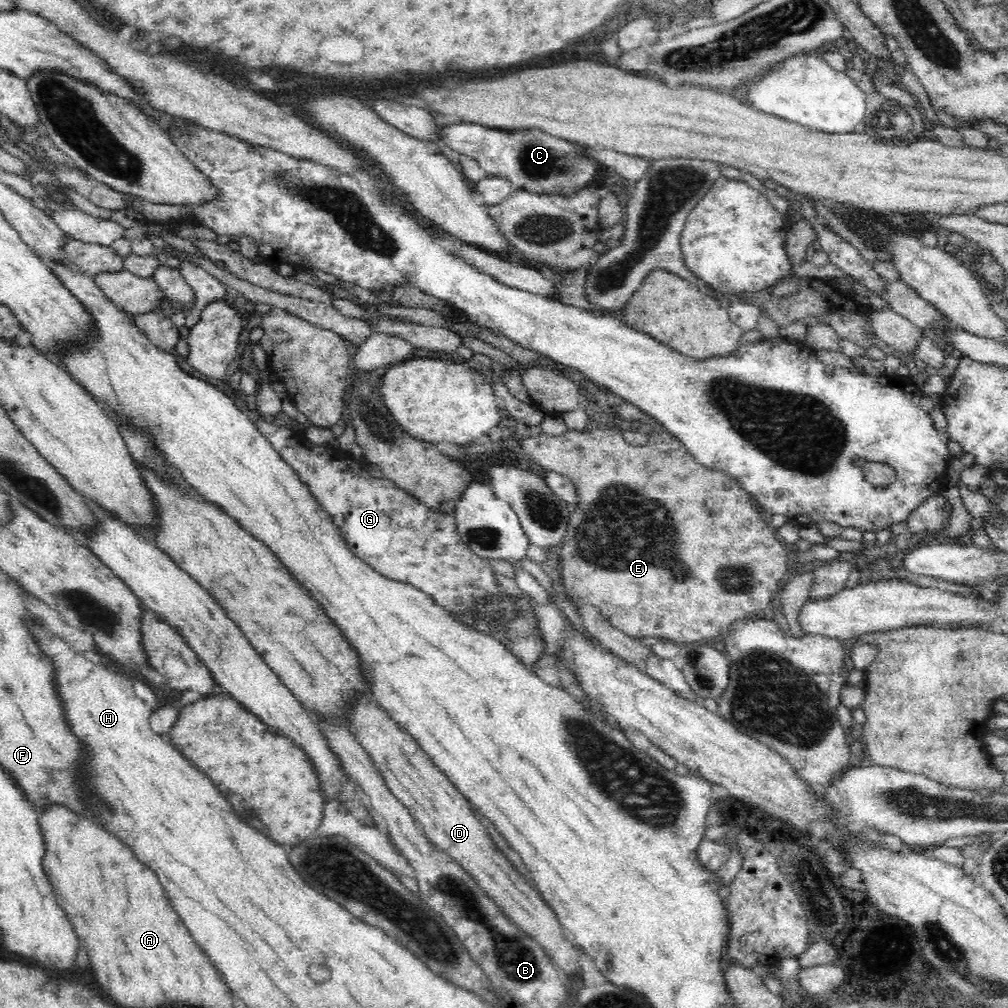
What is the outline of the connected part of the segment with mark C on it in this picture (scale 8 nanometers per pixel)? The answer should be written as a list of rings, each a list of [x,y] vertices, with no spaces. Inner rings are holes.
[[[378,100],[374,102],[372,108],[385,122],[413,138],[426,141],[432,147],[435,141],[441,141],[448,146],[450,152],[474,158],[490,176],[508,179],[514,189],[568,197],[573,194],[572,192],[578,192],[580,188],[596,186],[600,165],[588,161],[584,147],[580,144],[572,144],[548,132],[485,128],[482,124],[460,123],[440,126],[430,110],[418,106],[404,106],[392,100]]]

